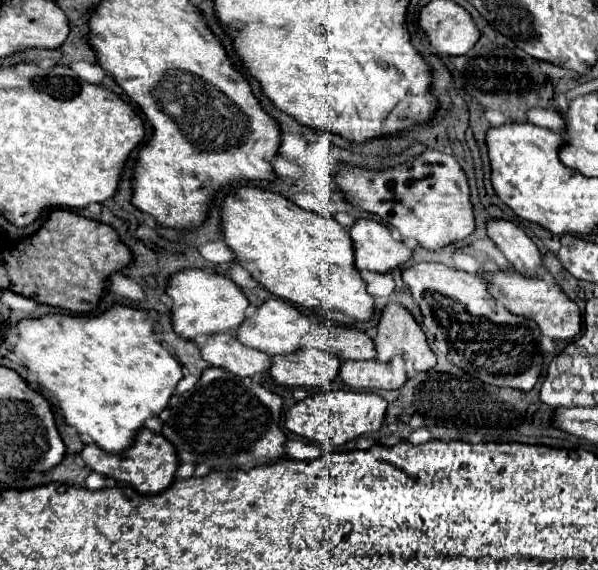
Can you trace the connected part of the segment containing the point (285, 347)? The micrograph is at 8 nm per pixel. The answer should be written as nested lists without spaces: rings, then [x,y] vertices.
[[[271,298],[263,306],[257,308],[255,318],[247,318],[241,324],[241,328],[235,332],[235,338],[249,348],[261,350],[269,356],[279,356],[279,354],[299,352],[303,348],[303,336],[309,334],[309,328],[311,328],[311,320],[305,314],[301,314],[301,310],[297,310],[289,302]]]

